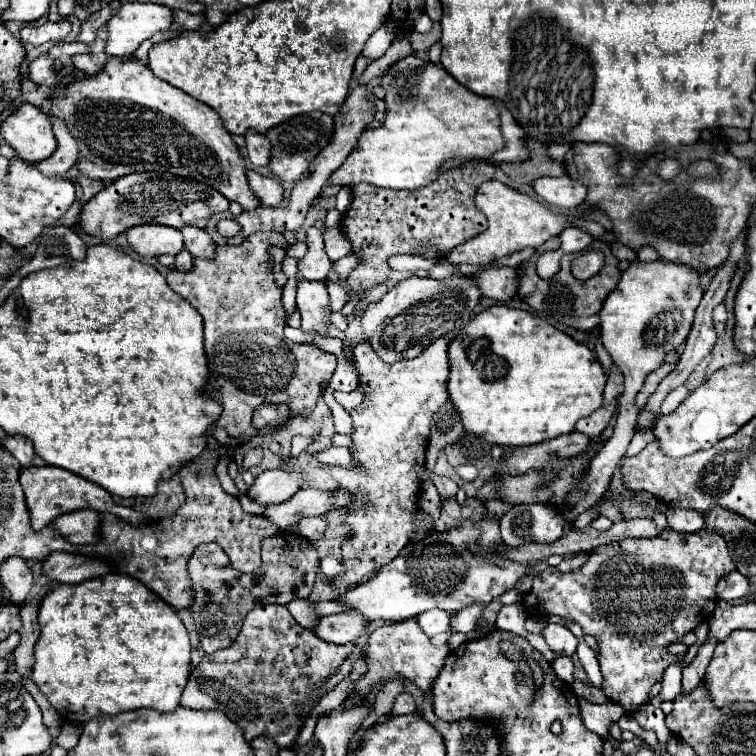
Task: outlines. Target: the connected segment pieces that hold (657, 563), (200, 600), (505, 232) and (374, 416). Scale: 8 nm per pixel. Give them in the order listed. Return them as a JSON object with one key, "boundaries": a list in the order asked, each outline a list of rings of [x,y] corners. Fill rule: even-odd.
{"boundaries":[[[[663,530],[663,534],[659,536],[653,536],[653,538],[625,538],[621,542],[613,542],[613,544],[605,544],[605,546],[599,546],[595,548],[593,552],[589,552],[589,560],[579,568],[579,570],[573,570],[573,572],[559,572],[557,568],[549,566],[547,570],[543,570],[539,576],[535,576],[533,580],[533,588],[531,592],[525,594],[523,598],[523,604],[525,608],[535,614],[535,616],[559,616],[563,618],[565,622],[575,622],[581,626],[583,634],[591,634],[597,638],[597,644],[599,644],[599,666],[601,666],[601,674],[603,674],[603,692],[609,696],[609,700],[621,704],[627,712],[633,712],[637,710],[641,704],[649,702],[649,690],[653,688],[655,682],[661,680],[661,674],[663,670],[679,660],[679,658],[673,658],[671,654],[665,652],[665,646],[671,644],[671,642],[681,642],[683,634],[691,632],[697,624],[705,622],[709,616],[711,616],[711,610],[715,608],[715,602],[717,602],[717,596],[715,596],[715,584],[719,582],[721,576],[729,574],[735,570],[735,564],[729,556],[729,550],[727,550],[727,544],[723,542],[723,538],[717,534],[717,532],[711,532],[711,530],[699,530],[699,532],[693,532],[693,534],[679,534],[679,532],[673,532],[673,530]]],[[[281,530],[279,534],[265,538],[261,548],[261,574],[239,574],[233,566],[229,566],[227,554],[213,542],[201,544],[189,558],[187,570],[193,586],[191,612],[205,654],[213,654],[219,648],[227,648],[239,634],[249,610],[265,604],[271,594],[275,594],[275,604],[285,604],[295,598],[307,598],[311,594],[319,568],[319,556],[309,540],[295,532]]],[[[491,180],[491,182],[483,182],[477,192],[475,192],[475,206],[479,212],[485,214],[489,228],[485,232],[481,232],[479,236],[467,240],[463,246],[457,246],[455,250],[451,250],[451,254],[447,254],[447,258],[453,264],[475,264],[475,266],[487,266],[503,256],[509,256],[513,252],[519,252],[527,246],[541,246],[545,244],[551,236],[557,236],[559,232],[563,232],[567,228],[567,218],[545,208],[543,204],[539,204],[537,200],[529,198],[527,194],[521,194],[517,190],[511,190],[509,186]]],[[[457,330],[445,334],[445,338],[437,338],[417,358],[397,364],[381,362],[367,340],[355,346],[359,388],[365,394],[363,402],[351,412],[353,446],[349,450],[355,466],[327,466],[327,472],[337,480],[339,488],[353,494],[353,510],[343,516],[343,526],[353,532],[341,546],[341,566],[345,572],[333,581],[338,589],[346,590],[358,584],[369,572],[391,562],[411,540],[417,524],[429,530],[433,528],[433,518],[417,508],[423,484],[419,474],[425,470],[431,418],[447,402],[447,342],[455,338],[455,334]]]]}

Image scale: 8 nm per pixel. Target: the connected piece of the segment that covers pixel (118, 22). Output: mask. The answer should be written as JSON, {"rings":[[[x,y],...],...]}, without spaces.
{"rings":[[[127,2],[107,22],[107,56],[133,56],[139,44],[171,26],[171,10],[159,4]]]}

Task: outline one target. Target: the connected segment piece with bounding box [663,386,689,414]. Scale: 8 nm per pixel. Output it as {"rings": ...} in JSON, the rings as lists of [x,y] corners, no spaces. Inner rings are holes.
{"rings":[[[679,386],[673,392],[669,392],[667,398],[663,400],[663,414],[671,414],[687,398],[687,394],[689,394],[689,388],[685,386]]]}

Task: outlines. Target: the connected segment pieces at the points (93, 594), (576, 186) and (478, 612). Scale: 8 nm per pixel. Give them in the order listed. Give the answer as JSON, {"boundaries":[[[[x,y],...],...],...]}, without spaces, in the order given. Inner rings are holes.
{"boundaries":[[[[109,572],[101,578],[91,578],[81,584],[59,584],[41,602],[39,626],[41,626],[41,636],[35,644],[35,666],[33,666],[31,678],[63,720],[83,724],[99,714],[119,714],[119,712],[127,712],[127,710],[135,710],[135,708],[151,708],[151,710],[165,714],[165,712],[173,712],[179,706],[179,700],[181,700],[181,694],[183,694],[183,688],[185,688],[185,682],[189,676],[189,662],[191,662],[189,636],[187,636],[187,630],[185,630],[183,622],[179,620],[177,612],[167,602],[163,602],[155,592],[147,590],[139,580],[135,580],[135,578],[131,580],[129,576],[119,574],[119,572]]],[[[569,176],[539,178],[533,182],[533,190],[537,196],[557,208],[575,208],[585,200],[587,194],[587,188]]],[[[473,604],[469,608],[463,608],[461,612],[455,612],[453,614],[453,620],[455,620],[455,630],[459,632],[471,632],[479,626],[481,618],[483,618],[483,610],[485,610],[485,604]]]]}

